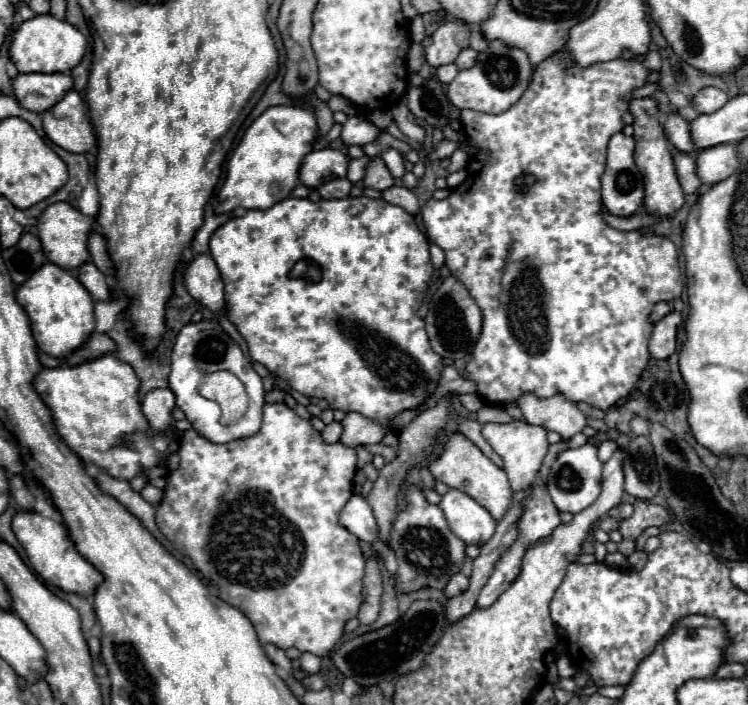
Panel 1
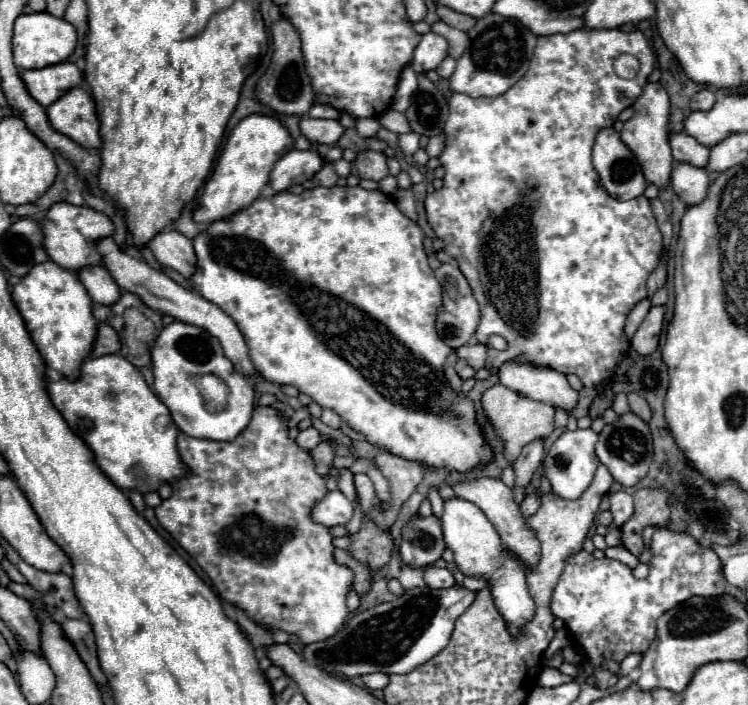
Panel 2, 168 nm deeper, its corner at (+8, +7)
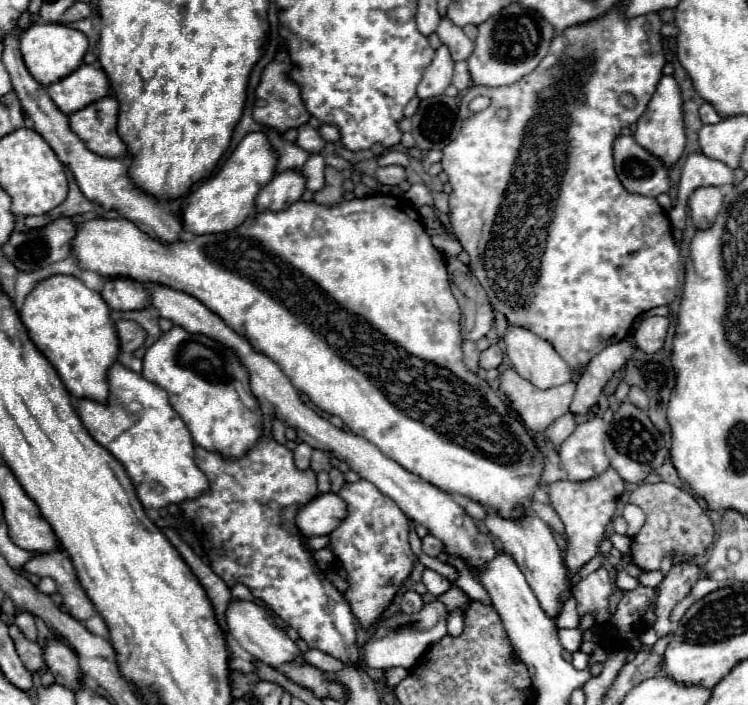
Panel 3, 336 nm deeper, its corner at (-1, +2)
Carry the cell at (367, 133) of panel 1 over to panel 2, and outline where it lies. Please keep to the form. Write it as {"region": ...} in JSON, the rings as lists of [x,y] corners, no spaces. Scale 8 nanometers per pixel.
{"region":[[[302,117],[302,119],[300,119],[300,133],[302,133],[310,143],[334,145],[334,143],[338,141],[338,137],[344,133],[344,127],[342,127],[338,121]]]}

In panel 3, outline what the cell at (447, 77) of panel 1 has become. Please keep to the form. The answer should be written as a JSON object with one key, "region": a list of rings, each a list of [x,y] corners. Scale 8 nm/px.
{"region":[[[457,62],[455,64],[455,74],[453,74],[453,86],[463,92],[471,86],[471,76],[469,76],[469,70],[467,70],[467,62]]]}

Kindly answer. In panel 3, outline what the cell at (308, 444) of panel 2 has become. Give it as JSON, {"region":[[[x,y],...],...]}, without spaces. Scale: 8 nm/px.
{"region":[[[301,442],[301,444],[293,450],[293,454],[295,454],[295,464],[297,464],[297,468],[301,468],[301,470],[309,468],[309,460],[311,460],[311,454],[313,454],[313,448],[311,448],[309,444]]]}

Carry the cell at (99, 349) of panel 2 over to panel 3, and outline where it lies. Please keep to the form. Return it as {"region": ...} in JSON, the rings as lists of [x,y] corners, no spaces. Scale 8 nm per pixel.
{"region":[[[117,320],[115,328],[119,334],[119,348],[123,354],[131,354],[137,348],[141,348],[141,344],[145,340],[145,332],[141,332],[141,328],[137,328],[137,324],[133,324],[131,320]]]}

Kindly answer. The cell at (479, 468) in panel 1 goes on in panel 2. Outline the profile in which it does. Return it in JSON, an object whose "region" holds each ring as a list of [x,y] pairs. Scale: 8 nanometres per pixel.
{"region":[[[482,477],[482,479],[466,481],[466,483],[456,483],[454,493],[456,493],[456,497],[468,499],[476,507],[480,507],[480,511],[488,517],[488,521],[500,533],[504,545],[522,561],[522,565],[526,569],[532,569],[540,561],[540,541],[536,539],[536,533],[526,525],[526,517],[522,515],[520,503],[516,503],[514,495],[512,495],[512,489],[508,489],[500,479]]]}

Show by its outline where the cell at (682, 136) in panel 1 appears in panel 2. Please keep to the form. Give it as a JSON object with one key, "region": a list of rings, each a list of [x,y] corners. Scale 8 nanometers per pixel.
{"region":[[[672,133],[670,147],[676,163],[692,163],[694,167],[702,167],[702,169],[704,169],[704,163],[708,163],[708,147],[700,145],[690,135]]]}

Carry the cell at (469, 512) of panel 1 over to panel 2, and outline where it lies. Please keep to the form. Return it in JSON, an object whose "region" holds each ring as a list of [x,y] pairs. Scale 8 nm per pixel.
{"region":[[[458,497],[444,501],[442,529],[444,529],[446,547],[454,553],[454,563],[458,571],[462,571],[468,577],[486,579],[492,591],[494,605],[502,615],[502,619],[506,621],[510,635],[518,635],[522,627],[534,619],[536,607],[526,585],[526,571],[510,555],[508,547],[504,547],[498,531],[492,527],[492,523],[488,523],[486,515],[474,503]]]}

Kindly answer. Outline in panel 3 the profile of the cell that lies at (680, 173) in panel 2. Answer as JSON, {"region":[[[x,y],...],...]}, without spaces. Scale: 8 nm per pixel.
{"region":[[[701,186],[689,196],[691,220],[697,228],[709,228],[723,204],[723,192],[717,186]]]}

